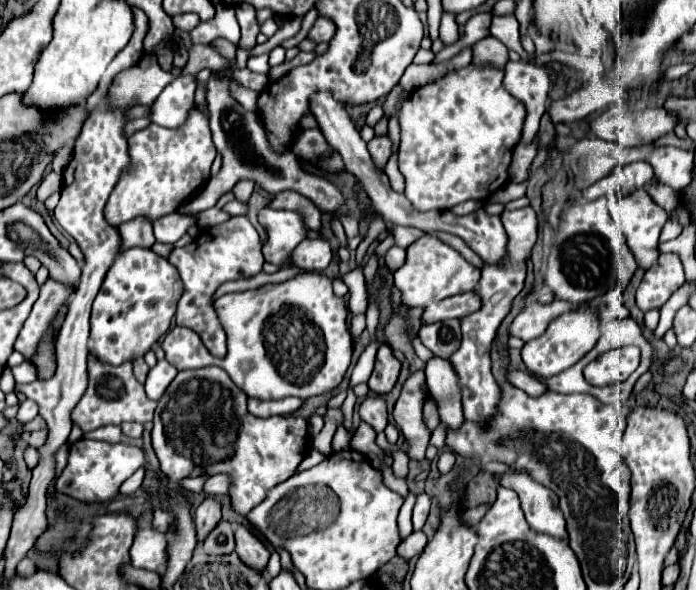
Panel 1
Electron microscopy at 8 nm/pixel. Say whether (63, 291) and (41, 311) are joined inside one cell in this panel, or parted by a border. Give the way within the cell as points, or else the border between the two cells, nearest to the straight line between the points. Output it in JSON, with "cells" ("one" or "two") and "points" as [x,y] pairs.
{"cells":"one","points":[[50,303]]}

